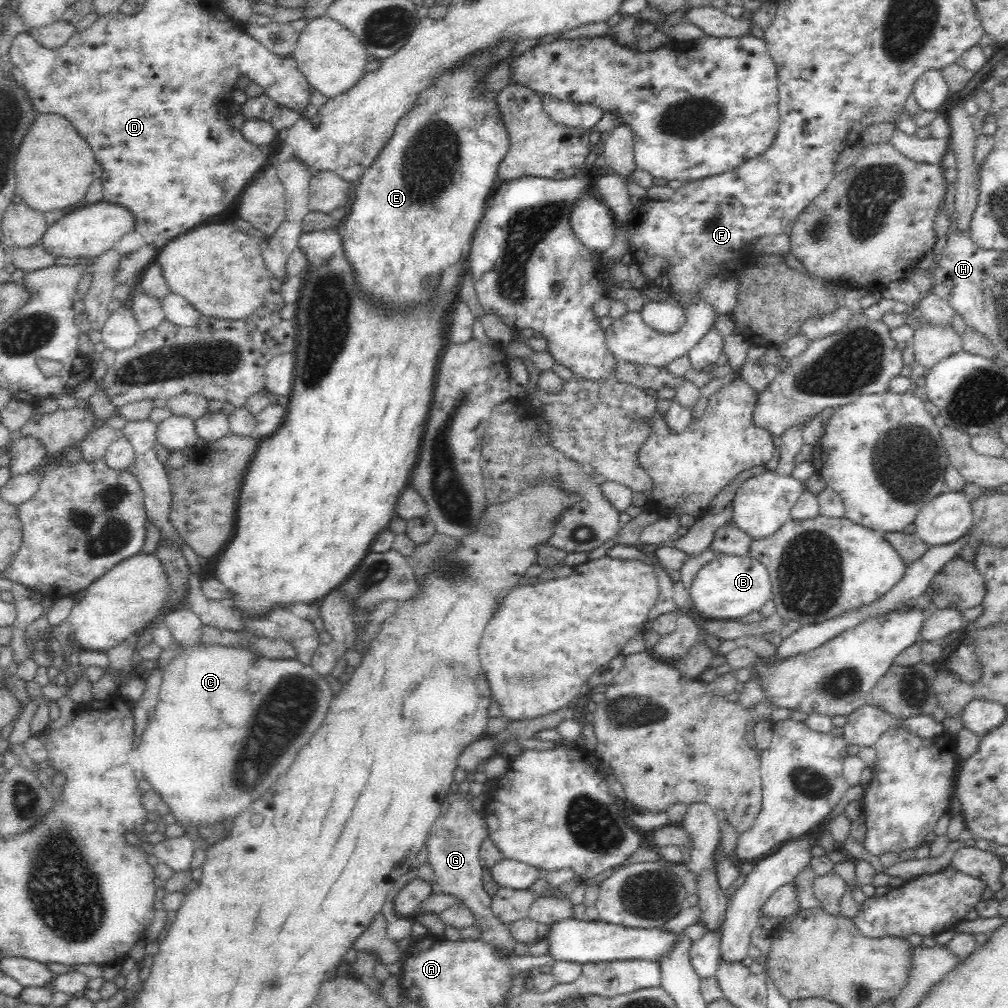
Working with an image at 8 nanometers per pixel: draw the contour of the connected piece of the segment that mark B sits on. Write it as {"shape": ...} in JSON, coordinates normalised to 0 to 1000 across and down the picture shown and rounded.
{"shape":[[[714,551],[694,563],[684,583],[685,603],[694,612],[706,615],[733,615],[754,603],[765,594],[765,575],[762,564],[742,552]]]}

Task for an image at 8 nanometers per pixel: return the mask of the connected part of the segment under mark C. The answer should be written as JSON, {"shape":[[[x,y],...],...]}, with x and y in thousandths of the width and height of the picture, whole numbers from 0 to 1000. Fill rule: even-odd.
{"shape":[[[173,603],[167,606],[162,617],[170,626],[173,639],[177,640],[177,644],[182,645],[182,647],[163,663],[155,701],[149,709],[146,721],[139,730],[139,737],[136,742],[139,744],[139,754],[141,754],[141,769],[143,769],[141,772],[146,774],[151,779],[150,783],[154,784],[161,791],[161,794],[168,802],[168,807],[173,809],[174,816],[177,819],[182,819],[185,823],[187,821],[196,821],[200,817],[210,819],[214,815],[220,815],[220,813],[231,813],[240,804],[244,804],[248,800],[248,796],[256,794],[282,766],[288,763],[288,760],[291,760],[298,744],[305,736],[308,736],[308,732],[319,720],[327,697],[331,692],[327,679],[325,679],[322,672],[312,666],[308,659],[304,660],[292,654],[258,653],[248,646],[248,642],[222,642],[208,640],[208,638],[200,640],[198,632],[200,632],[202,619],[189,605]],[[248,677],[258,678],[258,685],[252,688],[247,687],[246,680]]]}

